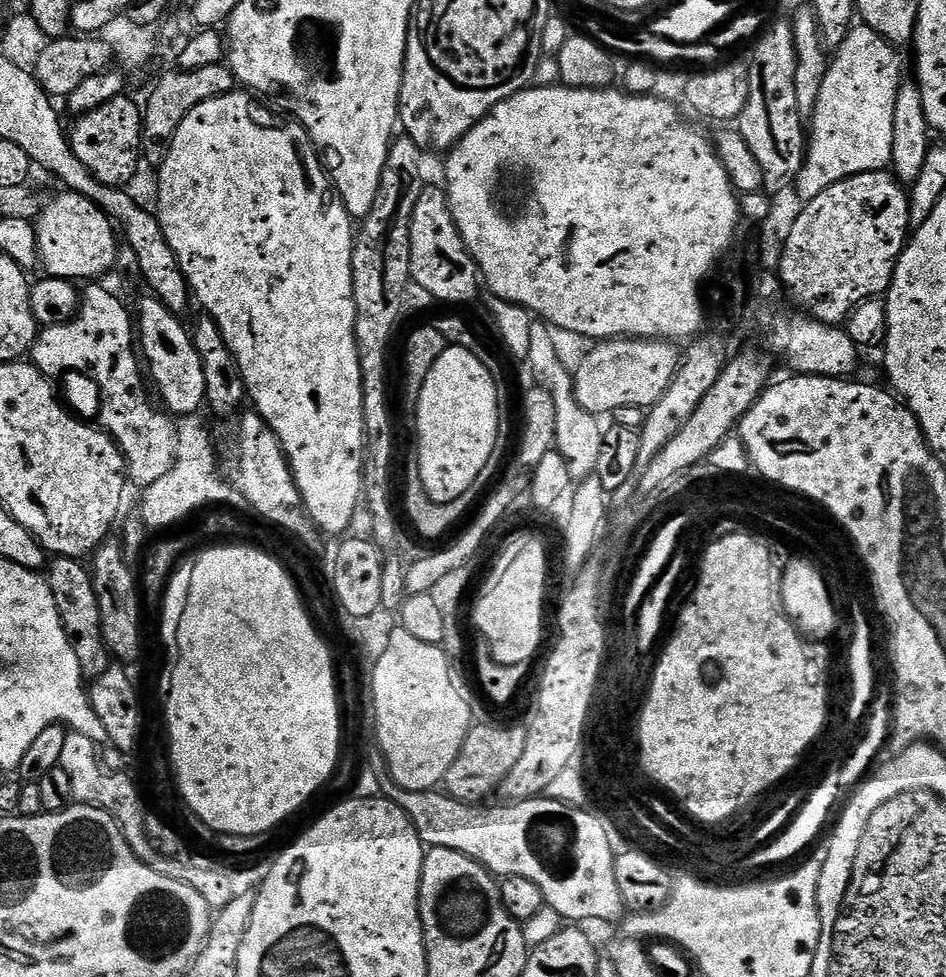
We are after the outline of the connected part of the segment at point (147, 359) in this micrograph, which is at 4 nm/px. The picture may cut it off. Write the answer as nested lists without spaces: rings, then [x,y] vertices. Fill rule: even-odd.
[[[151,294],[139,301],[139,312],[138,348],[158,400],[160,395],[159,403],[176,418],[197,415],[201,411],[199,408],[203,409],[206,404],[206,374],[202,374],[202,360],[198,358],[196,347],[192,345],[191,331],[187,327],[184,329],[179,315],[171,312]]]

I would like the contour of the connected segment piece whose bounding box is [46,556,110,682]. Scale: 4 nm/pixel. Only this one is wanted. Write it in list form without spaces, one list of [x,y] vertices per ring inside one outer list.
[[[58,556],[47,565],[46,579],[50,586],[50,594],[54,594],[54,606],[58,606],[66,638],[78,658],[78,666],[85,681],[98,679],[110,667],[110,653],[102,634],[102,610],[98,606],[98,594],[94,594],[89,565],[75,556]]]

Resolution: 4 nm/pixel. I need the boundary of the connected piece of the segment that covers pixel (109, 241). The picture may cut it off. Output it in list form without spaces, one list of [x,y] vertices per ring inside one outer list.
[[[60,190],[60,193],[57,196],[52,196],[48,201],[44,204],[44,209],[40,212],[40,217],[35,217],[34,223],[36,225],[36,233],[38,234],[38,250],[40,251],[40,264],[42,268],[45,268],[43,271],[50,276],[57,276],[58,278],[62,278],[63,280],[71,280],[73,282],[81,282],[80,280],[84,280],[83,282],[96,282],[101,278],[99,276],[104,276],[108,271],[111,270],[112,267],[116,264],[116,240],[118,244],[118,232],[114,227],[111,220],[109,220],[108,215],[104,213],[104,211],[96,205],[90,198],[86,198],[82,194],[78,194],[77,192],[70,192],[67,190]]]

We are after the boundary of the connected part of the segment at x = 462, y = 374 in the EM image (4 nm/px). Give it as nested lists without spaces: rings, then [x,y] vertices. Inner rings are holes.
[[[449,346],[442,358],[430,366],[430,374],[426,374],[414,404],[420,477],[426,494],[434,502],[454,502],[454,498],[472,492],[476,479],[491,462],[500,436],[502,401],[498,398],[497,383],[488,367],[465,348]]]

